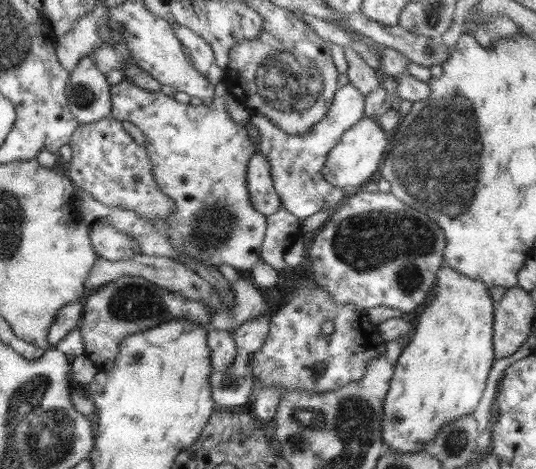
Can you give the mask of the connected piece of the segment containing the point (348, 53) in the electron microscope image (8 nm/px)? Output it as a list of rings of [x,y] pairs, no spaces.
[[[344,47],[344,54],[349,64],[347,77],[349,83],[363,95],[369,95],[380,86],[380,79],[374,69],[371,69],[365,60],[351,47]]]

